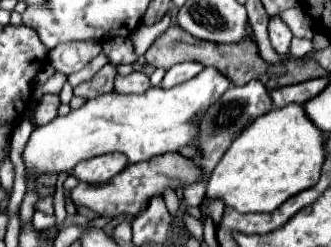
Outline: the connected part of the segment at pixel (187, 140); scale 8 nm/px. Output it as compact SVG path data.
M206 67L194 79L180 83L172 89L152 87L140 95L122 95L116 91L98 95L86 101L80 109L70 111L66 117L56 117L50 123L36 127L22 153L26 169L36 175L48 171L72 171L76 163L120 151L130 163L148 161L154 155L168 151L180 151L182 147L196 141L194 115L202 113L204 107L216 103L232 83L216 69Z

